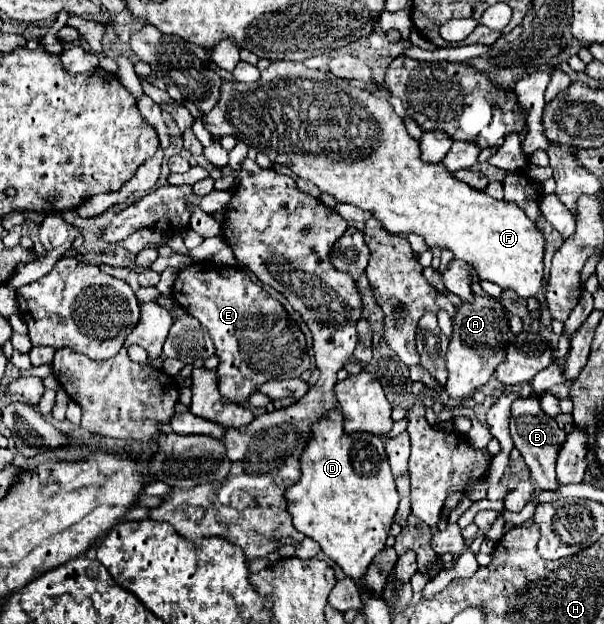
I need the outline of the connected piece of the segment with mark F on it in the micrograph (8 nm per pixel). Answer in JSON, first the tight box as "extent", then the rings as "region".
{"extent":[202,61,546,299],"region":[[[274,61],[268,69],[260,71],[260,79],[254,81],[254,83],[232,83],[228,79],[222,79],[222,85],[220,85],[220,99],[218,103],[214,105],[214,111],[206,113],[202,117],[204,121],[204,127],[212,133],[212,135],[218,135],[218,137],[224,137],[224,135],[232,135],[236,137],[236,141],[244,141],[246,145],[254,147],[258,153],[266,153],[272,161],[280,163],[280,165],[288,165],[300,179],[304,181],[312,181],[322,193],[328,193],[332,197],[336,197],[338,203],[350,203],[350,205],[356,205],[364,211],[374,211],[376,219],[382,223],[382,227],[390,233],[416,233],[416,235],[422,235],[428,249],[432,247],[438,247],[438,249],[450,249],[454,253],[456,259],[462,259],[466,263],[470,263],[478,277],[480,279],[486,279],[486,281],[492,281],[496,285],[500,285],[502,289],[512,289],[516,291],[518,297],[522,299],[528,299],[528,297],[534,297],[538,295],[538,291],[542,289],[542,281],[544,281],[544,247],[546,247],[546,239],[544,239],[544,233],[538,229],[538,225],[534,221],[530,221],[526,217],[526,213],[516,205],[516,203],[510,203],[510,201],[498,201],[490,195],[486,195],[484,191],[478,191],[478,189],[472,189],[468,187],[466,183],[458,181],[442,163],[426,163],[420,159],[420,143],[410,137],[404,129],[404,121],[402,117],[398,117],[392,109],[392,105],[386,101],[386,99],[374,99],[368,95],[368,99],[364,99],[364,93],[358,93],[360,89],[354,89],[348,85],[346,81],[346,89],[342,85],[342,81],[338,77],[332,75],[332,81],[330,81],[330,73],[326,71],[316,71],[316,69],[308,69],[304,63],[292,63],[292,61]]]}

